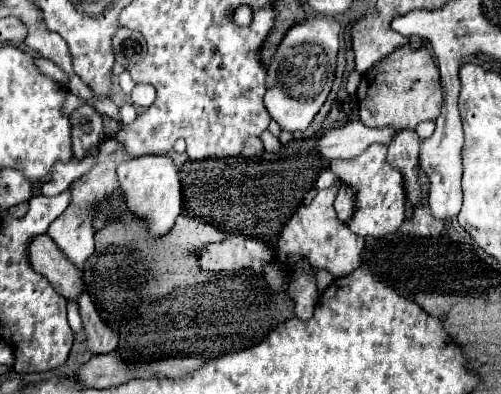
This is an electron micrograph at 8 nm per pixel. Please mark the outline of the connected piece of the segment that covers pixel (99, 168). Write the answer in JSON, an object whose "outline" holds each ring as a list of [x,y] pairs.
{"outline":[[[106,137],[102,143],[92,147],[88,155],[92,155],[96,159],[94,167],[88,173],[84,173],[80,179],[70,183],[70,187],[72,187],[70,205],[66,207],[66,211],[60,217],[56,217],[56,221],[48,229],[48,235],[58,243],[62,253],[72,263],[78,263],[80,267],[84,267],[84,261],[94,253],[94,229],[92,229],[92,221],[96,217],[94,207],[98,207],[98,203],[104,201],[106,197],[110,197],[110,193],[118,187],[116,167],[126,159],[134,159],[134,155],[128,155],[126,151],[122,151],[122,145],[118,145],[118,141],[114,141],[112,137]]]}

